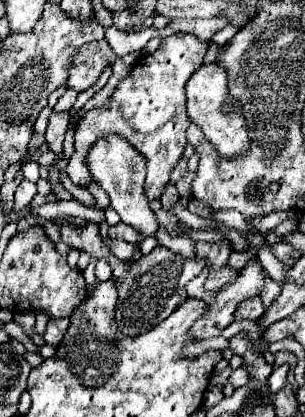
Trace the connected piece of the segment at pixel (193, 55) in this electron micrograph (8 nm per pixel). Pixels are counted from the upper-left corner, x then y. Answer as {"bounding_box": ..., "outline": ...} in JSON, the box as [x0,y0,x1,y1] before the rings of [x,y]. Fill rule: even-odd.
{"bounding_box":[67,33,209,199],"outline":[[[173,33],[165,37],[159,49],[147,57],[141,57],[131,73],[117,85],[111,101],[101,109],[91,109],[85,113],[75,129],[75,153],[69,159],[67,175],[69,179],[83,187],[91,181],[89,169],[85,165],[87,151],[95,139],[107,133],[117,133],[125,137],[137,151],[147,157],[147,179],[145,195],[149,199],[159,199],[161,191],[169,183],[169,175],[183,155],[187,145],[187,129],[191,125],[185,111],[185,83],[203,63],[209,49],[209,41],[197,39],[193,33]]]}

